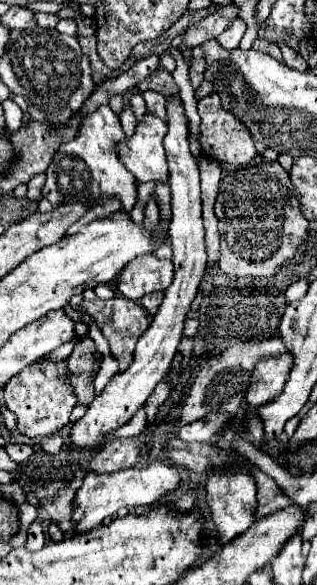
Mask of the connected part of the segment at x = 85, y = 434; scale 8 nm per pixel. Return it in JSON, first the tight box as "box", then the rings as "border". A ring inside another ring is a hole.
{"box":[64,93,206,485],"border":[[[178,93],[164,95],[166,97],[166,111],[168,111],[168,133],[164,137],[164,147],[168,155],[168,173],[170,173],[170,187],[172,187],[172,221],[170,221],[170,245],[174,249],[174,281],[166,289],[166,297],[152,317],[150,327],[140,337],[132,365],[114,375],[110,383],[104,387],[100,395],[88,405],[86,415],[72,425],[70,431],[70,451],[68,451],[68,465],[64,467],[64,481],[66,485],[74,479],[74,465],[88,461],[94,451],[110,437],[112,431],[126,425],[132,415],[146,403],[148,395],[154,387],[166,377],[170,363],[174,359],[176,347],[182,339],[182,327],[186,321],[186,313],[190,311],[190,303],[198,293],[198,285],[206,271],[206,249],[204,249],[204,227],[202,227],[202,203],[200,203],[200,169],[196,159],[190,153],[188,145],[188,117],[184,113],[184,105]]]}

